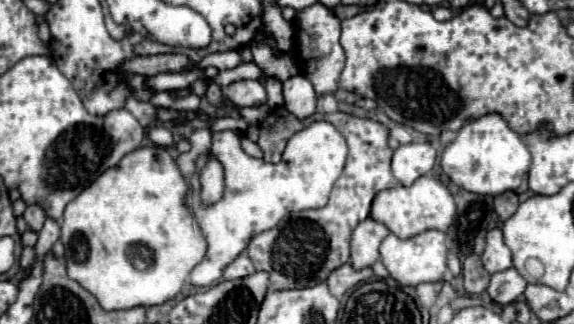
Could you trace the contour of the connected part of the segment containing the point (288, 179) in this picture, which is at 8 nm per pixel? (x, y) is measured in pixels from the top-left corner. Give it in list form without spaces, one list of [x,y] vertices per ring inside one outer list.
[[[314,122],[296,132],[278,164],[268,164],[248,156],[240,146],[236,132],[212,132],[212,150],[224,166],[226,188],[220,202],[204,208],[198,198],[188,198],[188,208],[194,212],[198,226],[208,242],[208,252],[190,274],[194,286],[210,286],[218,282],[224,268],[236,260],[250,244],[250,240],[274,228],[290,212],[322,208],[328,202],[330,190],[342,174],[346,162],[346,140],[330,122]]]

